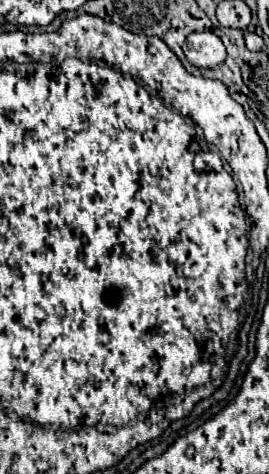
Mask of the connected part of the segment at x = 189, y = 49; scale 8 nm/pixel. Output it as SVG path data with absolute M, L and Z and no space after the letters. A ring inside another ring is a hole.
M202 31L202 33L192 33L184 45L184 55L186 59L200 67L200 69L212 69L218 63L222 63L226 59L226 49L224 43L220 41L220 37L216 37L210 31Z

